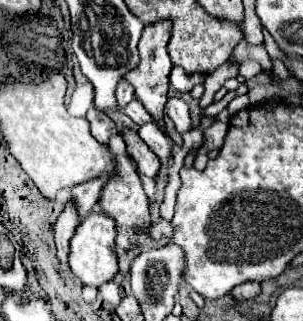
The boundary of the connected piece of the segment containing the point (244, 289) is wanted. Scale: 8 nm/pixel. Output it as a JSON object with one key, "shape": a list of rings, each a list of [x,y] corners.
{"shape":[[[246,282],[246,284],[240,284],[238,288],[234,288],[230,294],[232,294],[232,298],[234,298],[236,302],[256,298],[256,296],[260,294],[260,284],[258,284],[258,282]]]}

